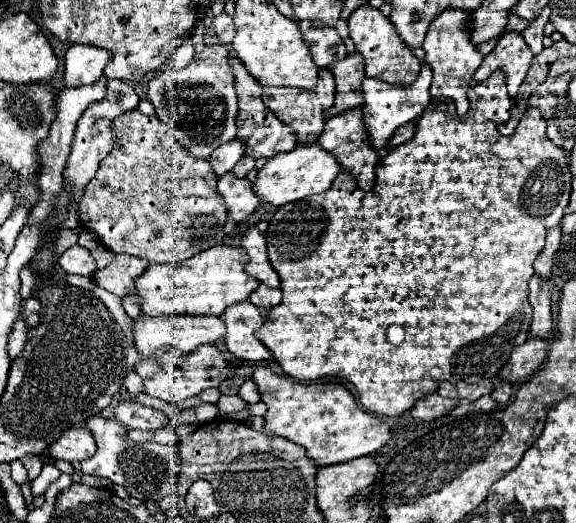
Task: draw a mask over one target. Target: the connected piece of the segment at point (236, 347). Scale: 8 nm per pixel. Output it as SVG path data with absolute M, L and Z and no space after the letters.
M250 300L228 306L224 312L224 320L228 328L224 342L238 360L256 364L270 362L272 354L268 354L268 348L260 344L260 340L254 336L264 320L260 310Z

